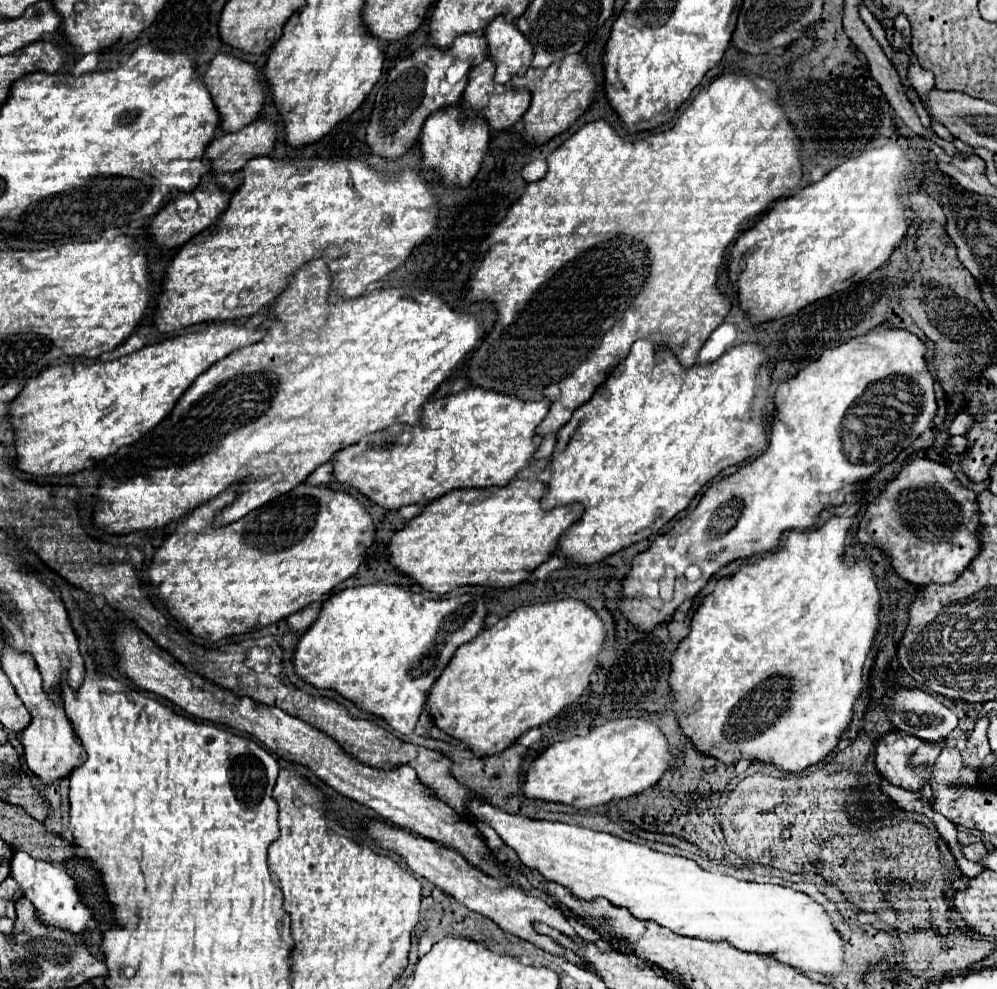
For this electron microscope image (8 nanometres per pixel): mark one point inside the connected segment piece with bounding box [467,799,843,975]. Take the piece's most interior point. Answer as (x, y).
(758, 918)

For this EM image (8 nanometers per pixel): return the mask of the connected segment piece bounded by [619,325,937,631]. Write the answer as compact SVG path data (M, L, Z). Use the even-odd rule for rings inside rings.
M879 325L875 329L871 329L867 335L861 335L861 337L855 337L835 349L827 349L817 361L809 363L805 369L801 369L795 377L783 381L777 391L775 391L775 415L773 415L773 423L771 423L771 441L769 441L769 447L763 451L763 455L759 455L753 463L749 465L743 465L737 473L721 479L719 483L711 483L705 491L705 495L701 497L699 505L695 507L695 511L691 511L687 517L683 517L681 521L677 521L673 525L671 531L667 531L665 535L659 535L651 547L643 553L639 553L633 563L631 563L631 569L627 571L625 579L623 579L623 591L621 591L621 603L619 603L619 611L621 615L633 625L633 627L639 627L639 631L653 631L659 623L663 621L669 621L675 611L681 607L683 601L695 597L705 585L707 581L719 571L719 567L723 565L729 565L737 559L745 559L745 557L751 557L751 555L757 555L757 553L765 553L765 551L771 551L779 545L781 541L781 533L783 531L789 531L789 529L809 529L815 525L819 513L823 509L829 509L829 507L839 507L843 501L845 501L845 495L853 493L855 487L863 481L867 481L871 475L875 475L883 465L891 463L905 447L909 447L927 427L931 427L931 421L937 413L937 403L935 403L935 391L933 391L933 377L931 373L927 371L927 363L925 363L925 343L921 343L915 335L911 335L909 331L903 331L903 329L891 329L887 325Z

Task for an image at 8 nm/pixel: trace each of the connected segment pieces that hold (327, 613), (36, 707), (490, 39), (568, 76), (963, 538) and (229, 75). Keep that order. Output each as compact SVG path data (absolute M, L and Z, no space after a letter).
M365 585L333 593L321 607L319 617L299 639L293 653L295 673L317 689L333 689L361 711L385 719L391 729L411 735L423 711L431 685L447 667L459 645L471 641L483 629L487 611L481 597L455 595L449 599L423 599L407 587L393 585Z
M7 645L3 651L3 657L1 657L1 663L3 663L3 671L11 679L19 699L23 701L23 705L29 709L29 713L33 717L29 727L21 733L21 745L25 749L27 767L31 769L31 773L35 773L43 781L43 785L51 785L55 781L61 781L63 777L69 777L71 771L79 763L83 763L83 759L87 759L87 753L85 753L79 737L75 735L71 721L65 715L63 703L61 703L61 693L43 691L41 675L37 671L31 655L19 653L17 649Z
M497 17L483 35L489 45L489 59L495 63L495 83L505 85L513 75L523 75L523 71L527 71L533 59L533 47L515 23Z
M569 55L561 59L559 67L557 63L551 63L547 69L529 69L523 77L513 77L509 85L515 89L529 89L531 93L531 105L523 115L523 123L525 123L523 137L527 143L533 145L543 145L555 135L569 129L569 125L575 123L579 115L589 107L595 95L593 73L589 65L585 65L581 55Z
M913 459L871 499L853 541L881 549L905 581L915 585L953 583L979 553L977 529L977 495L963 487L947 465Z
M217 55L211 61L205 75L201 77L201 81L205 81L205 85L209 87L207 91L219 111L219 117L221 117L219 127L223 133L239 131L243 125L251 123L257 117L257 113L261 111L265 93L263 93L261 83L257 81L257 71L253 65L247 65L241 59L231 57L231 55Z

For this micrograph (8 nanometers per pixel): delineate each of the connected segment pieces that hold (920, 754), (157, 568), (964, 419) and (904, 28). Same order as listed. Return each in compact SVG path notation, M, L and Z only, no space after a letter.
M925 743L923 747L919 747L919 751L915 751L915 755L913 755L913 767L917 767L917 765L933 765L935 763L935 759L939 757L939 753L941 753L941 743Z
M301 483L287 495L269 501L243 519L223 527L213 527L213 517L233 499L235 491L227 489L195 507L191 515L175 527L175 533L169 535L155 551L149 565L149 579L155 587L155 597L189 633L211 643L223 637L267 627L315 601L323 601L323 595L333 591L357 571L367 547L373 543L375 527L365 507L347 493L335 493L325 485L311 487Z
M967 411L957 413L957 417L951 421L949 425L949 435L963 435L963 431L967 431L967 427L971 425L971 415Z
M900 14L894 19L894 28L900 31L904 36L905 41L908 45L906 53L910 54L911 53L911 37L912 37L911 27L907 17L904 14Z

